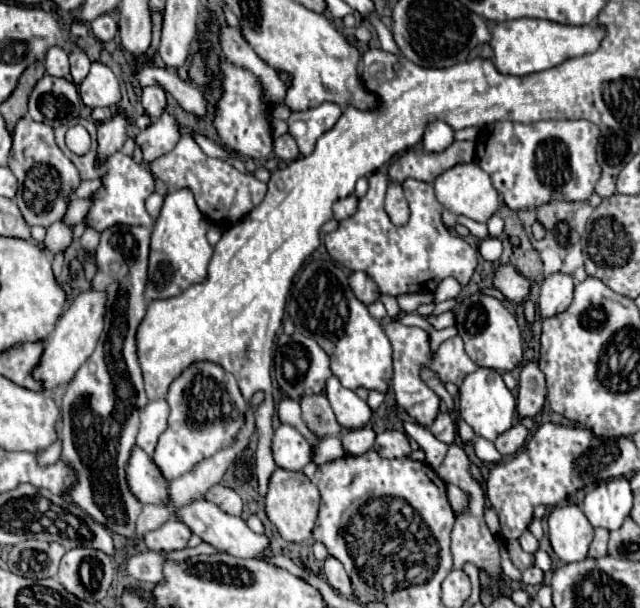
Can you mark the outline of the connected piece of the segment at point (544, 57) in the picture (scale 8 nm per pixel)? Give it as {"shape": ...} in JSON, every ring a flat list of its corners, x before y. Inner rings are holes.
{"shape":[[512,19,496,23,492,29,490,47,494,51,494,65,504,75,530,75,536,71,544,71,550,67,556,67,572,57,580,57,586,53,592,53,598,49,598,43,602,41,602,27,596,25,582,25,582,27,570,27,560,25,546,19]]}

